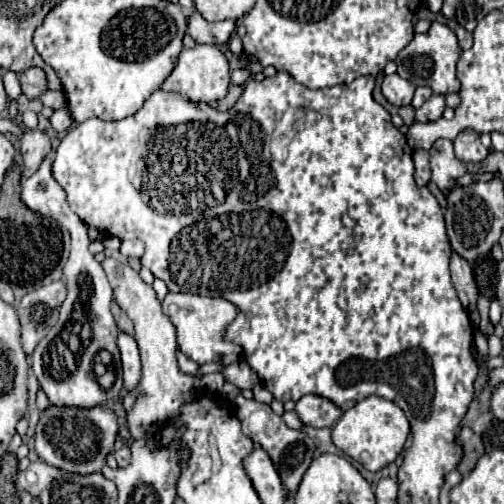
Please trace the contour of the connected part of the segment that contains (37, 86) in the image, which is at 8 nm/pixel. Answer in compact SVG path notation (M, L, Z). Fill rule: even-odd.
M32 67L32 69L26 69L24 73L18 73L20 75L20 87L22 87L22 93L28 97L28 99L38 99L42 91L46 91L46 75L42 69L38 67Z

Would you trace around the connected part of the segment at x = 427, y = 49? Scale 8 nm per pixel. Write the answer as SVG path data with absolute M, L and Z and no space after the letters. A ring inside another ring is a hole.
M432 21L430 31L424 35L414 35L414 39L398 53L396 65L398 65L398 75L408 79L414 85L426 85L434 93L448 95L448 93L458 93L460 91L460 81L456 77L456 63L460 57L460 45L456 41L454 31L438 21Z

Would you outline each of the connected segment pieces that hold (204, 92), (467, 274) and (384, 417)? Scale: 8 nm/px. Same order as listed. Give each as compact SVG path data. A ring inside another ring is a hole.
M196 45L194 49L184 49L178 55L172 73L162 83L162 89L166 91L178 91L192 101L204 101L204 103L224 99L228 87L230 87L228 59L216 45Z
M452 251L452 257L450 257L450 275L452 275L454 289L456 289L462 305L464 305L464 309L468 309L468 311L476 309L478 289L476 289L476 283L474 283L472 267L470 267L468 261L464 261L464 257L460 257L454 251Z
M372 395L342 413L342 417L332 427L332 441L344 455L362 463L362 467L368 471L380 471L402 453L408 433L410 423L402 409L384 397Z

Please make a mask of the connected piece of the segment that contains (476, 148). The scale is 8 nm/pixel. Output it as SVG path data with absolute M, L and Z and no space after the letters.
M472 129L458 133L458 137L454 139L454 151L456 157L466 163L480 163L488 155L488 149L480 143L480 135Z

